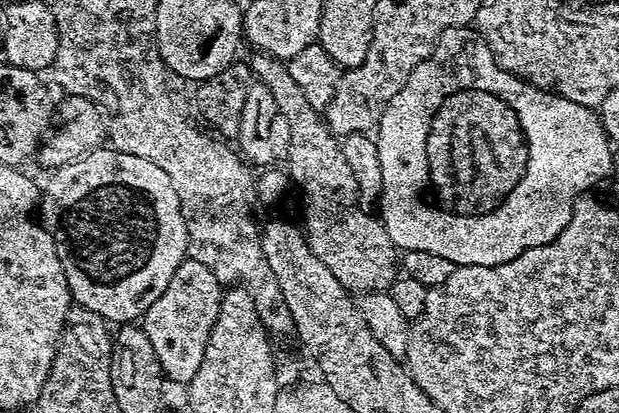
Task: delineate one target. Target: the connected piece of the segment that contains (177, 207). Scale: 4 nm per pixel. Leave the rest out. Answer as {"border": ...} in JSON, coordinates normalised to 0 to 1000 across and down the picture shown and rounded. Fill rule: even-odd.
{"border":[[[165,358],[149,363],[141,378],[95,404],[94,412],[84,414],[78,431],[79,443],[69,450],[69,467],[63,479],[63,538],[73,550],[73,559],[79,564],[89,591],[89,610],[95,620],[95,639],[102,639],[102,668],[111,690],[116,729],[123,738],[153,755],[178,785],[215,785],[233,772],[244,736],[250,736],[250,726],[257,726],[257,717],[263,717],[270,688],[276,688],[276,668],[283,668],[283,649],[289,649],[289,639],[299,632],[305,613],[305,564],[296,533],[292,487],[270,416],[263,416],[263,407],[244,397],[244,387],[231,387],[231,378],[212,378],[181,358]]]}

